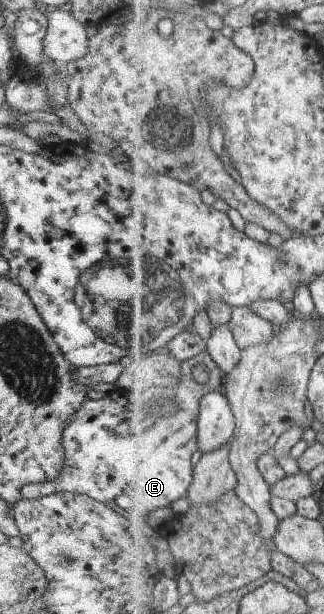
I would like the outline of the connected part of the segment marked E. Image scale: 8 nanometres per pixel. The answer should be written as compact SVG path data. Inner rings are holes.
M203 350L198 356L182 362L181 366L181 379L179 380L178 388L174 392L178 400L178 408L171 418L169 416L165 416L154 419L152 414L150 414L150 408L148 408L148 405L144 405L144 408L142 408L142 406L134 406L134 408L132 408L127 402L127 391L122 389L115 388L112 392L106 393L104 397L99 400L91 401L86 398L86 400L77 408L77 411L74 414L71 414L68 424L62 431L61 445L63 446L63 466L61 467L61 472L54 480L48 481L47 483L24 485L20 488L22 498L34 500L51 494L68 491L71 493L80 493L81 495L89 496L91 499L97 500L102 504L107 504L113 511L116 512L126 512L132 516L146 516L151 519L158 519L165 516L170 504L172 504L172 502L176 502L176 500L180 500L182 497L187 497L189 488L193 484L195 466L192 466L192 456L196 454L196 450L199 450L199 414L201 413L201 400L209 392L222 390L225 385L224 378L226 376L222 368L220 368L219 364L207 350ZM202 363L204 363L211 372L211 379L207 383L197 383L193 379L194 367Z

